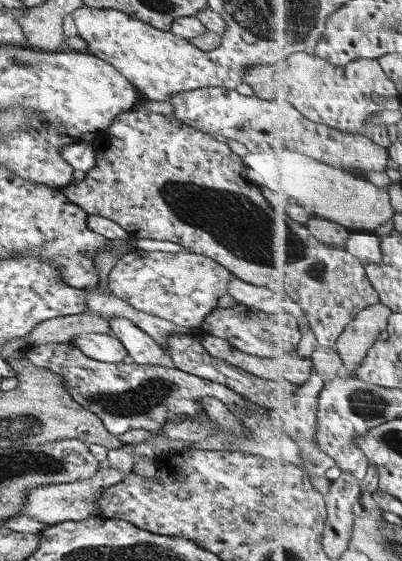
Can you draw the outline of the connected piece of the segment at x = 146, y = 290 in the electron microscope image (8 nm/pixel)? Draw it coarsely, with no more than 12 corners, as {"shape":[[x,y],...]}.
{"shape":[[125,252],[107,287],[185,329],[232,278],[201,254]]}

